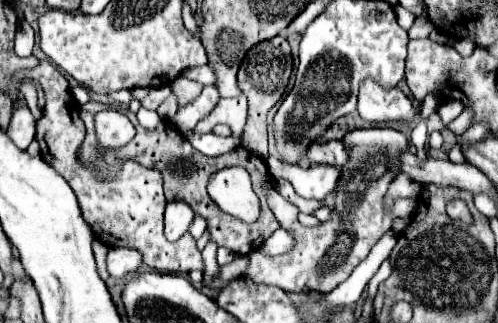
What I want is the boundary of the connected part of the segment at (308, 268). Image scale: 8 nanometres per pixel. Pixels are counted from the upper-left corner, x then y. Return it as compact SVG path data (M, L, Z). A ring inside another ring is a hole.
M368 128L346 134L344 142L348 144L350 158L342 168L332 220L316 228L304 228L298 221L299 210L296 206L284 200L278 192L266 192L272 212L276 214L281 227L292 232L296 244L288 254L282 256L265 256L259 250L252 250L248 270L242 274L242 278L252 278L260 284L272 284L286 292L302 292L304 288L330 292L340 282L344 282L352 270L370 254L380 236L392 228L394 218L410 220L410 216L414 215L417 202L408 198L397 199L390 212L382 210L382 198L394 176L400 172L398 156L400 152L408 150L406 136L392 128Z

